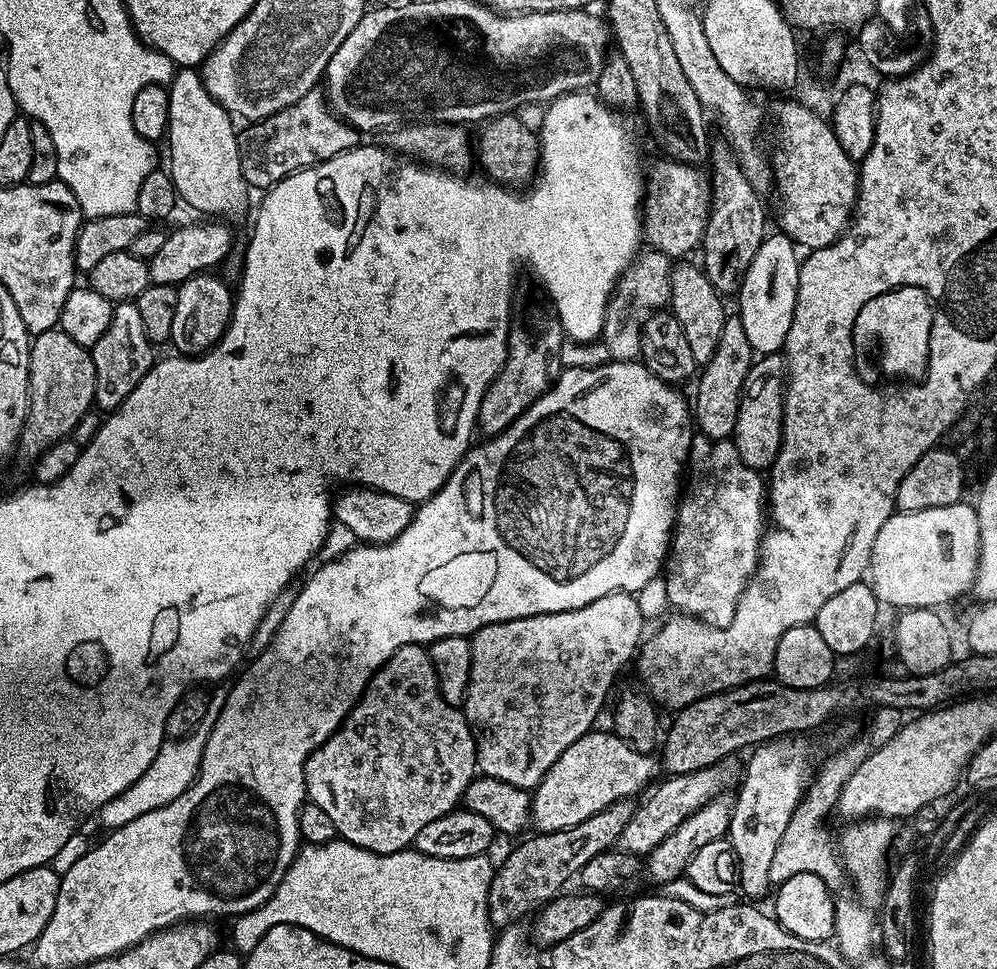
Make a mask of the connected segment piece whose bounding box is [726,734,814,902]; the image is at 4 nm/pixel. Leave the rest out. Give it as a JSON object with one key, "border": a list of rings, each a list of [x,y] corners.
{"border":[[[800,734],[781,736],[779,739],[768,740],[759,746],[753,747],[748,764],[743,765],[742,779],[739,781],[740,793],[734,796],[732,817],[728,827],[727,839],[732,843],[732,849],[736,855],[738,869],[738,888],[744,891],[749,901],[759,901],[759,896],[767,894],[773,887],[770,880],[770,865],[773,855],[777,853],[777,847],[782,840],[782,834],[790,823],[791,815],[803,799],[804,793],[813,781],[814,766],[812,768],[812,748],[804,741],[805,737]]]}

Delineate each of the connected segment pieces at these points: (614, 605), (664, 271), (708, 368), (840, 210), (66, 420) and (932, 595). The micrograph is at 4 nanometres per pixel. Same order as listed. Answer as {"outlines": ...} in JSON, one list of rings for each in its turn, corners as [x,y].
{"outlines":[[[[631,592],[606,594],[581,608],[565,612],[538,614],[494,622],[472,633],[472,661],[468,697],[462,711],[476,737],[476,763],[479,771],[490,778],[510,782],[510,786],[535,789],[546,770],[558,762],[566,746],[574,746],[578,738],[593,731],[596,719],[604,708],[604,699],[612,683],[624,667],[633,663],[645,639],[646,621],[638,610]]],[[[644,250],[627,270],[620,276],[616,289],[606,306],[606,318],[602,322],[599,339],[610,350],[613,361],[631,360],[639,361],[642,356],[644,343],[642,330],[644,324],[655,312],[669,307],[672,295],[670,294],[670,280],[674,267],[673,257],[655,250]]],[[[738,318],[725,319],[722,326],[722,338],[718,338],[718,350],[714,350],[714,358],[710,358],[710,362],[703,365],[695,381],[697,384],[694,424],[699,435],[711,440],[726,440],[735,437],[738,406],[742,398],[746,374],[750,374],[753,363],[754,353],[750,346],[750,338],[746,338],[746,326],[742,326]]],[[[799,99],[782,101],[776,108],[776,153],[771,153],[770,161],[774,173],[774,195],[780,199],[776,204],[780,211],[776,220],[780,223],[779,231],[783,235],[789,236],[804,250],[825,248],[845,235],[856,207],[860,174],[857,161],[848,157],[846,150],[842,150],[827,119],[808,109]]],[[[59,327],[51,328],[35,337],[30,344],[30,362],[28,363],[28,419],[19,440],[32,440],[32,444],[52,444],[52,436],[60,439],[60,432],[72,433],[74,426],[82,422],[82,418],[93,411],[96,398],[96,379],[94,378],[94,362],[89,349],[83,348],[70,334],[61,332]]],[[[961,502],[954,506],[934,506],[934,510],[914,510],[913,512],[893,512],[878,538],[874,538],[874,550],[871,551],[868,582],[881,605],[888,604],[895,610],[905,608],[939,609],[939,604],[947,600],[956,600],[963,592],[971,593],[976,582],[976,571],[980,565],[980,531],[978,514],[971,503]]]]}

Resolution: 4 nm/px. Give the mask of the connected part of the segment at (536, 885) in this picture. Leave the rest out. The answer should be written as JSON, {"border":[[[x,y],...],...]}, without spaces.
{"border":[[[631,799],[619,800],[566,830],[532,834],[524,838],[529,840],[521,839],[521,844],[498,864],[492,878],[488,895],[488,920],[493,929],[509,928],[511,924],[523,921],[523,916],[531,908],[539,909],[561,895],[567,889],[564,887],[579,877],[582,866],[586,866],[590,858],[613,849],[619,843],[620,835],[633,817],[635,809]]]}

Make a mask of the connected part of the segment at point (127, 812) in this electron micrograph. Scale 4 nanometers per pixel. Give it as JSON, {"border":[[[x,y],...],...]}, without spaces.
{"border":[[[223,691],[214,694],[212,692],[208,696],[208,713],[202,718],[201,724],[186,737],[165,739],[158,754],[154,754],[154,762],[150,762],[146,774],[142,774],[142,778],[138,778],[138,782],[130,785],[125,792],[118,794],[118,798],[106,802],[104,807],[99,809],[98,817],[100,816],[101,822],[105,824],[105,829],[121,828],[134,822],[134,818],[142,814],[164,808],[170,802],[174,802],[174,798],[178,798],[196,781],[204,747],[216,721],[216,716],[222,710],[224,697]]]}

